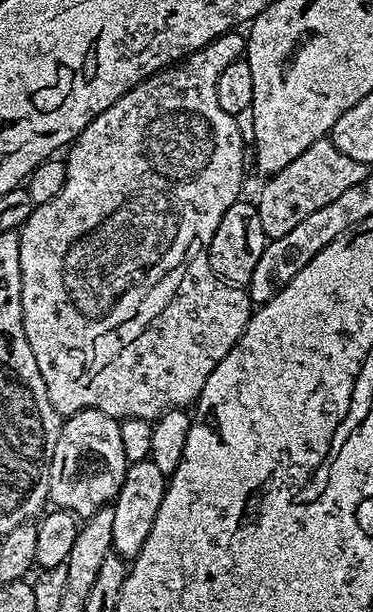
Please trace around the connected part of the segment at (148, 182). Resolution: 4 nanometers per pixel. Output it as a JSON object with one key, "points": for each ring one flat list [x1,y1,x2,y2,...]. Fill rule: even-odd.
{"points":[[239,30,226,32,221,34,212,44,206,44,201,50,189,54,178,64,164,68,162,72,155,72,149,79,142,80,133,90,129,90,124,96,117,98,117,102,113,102,113,106,109,106,109,110,97,114,97,118,93,118,93,122,89,122,89,126,85,126,83,133,66,149,67,177,65,178,65,186,61,186,61,194,57,194,57,198,49,198,49,202,36,204,35,209,31,211,31,217,25,221,22,228,18,229,19,261,21,262,21,310,23,311,25,338,29,338,29,346,33,346,33,358,37,358,37,370,41,370,41,378,45,382,49,402,53,402,53,410,57,410,60,417,74,416,76,412,92,408,116,418,145,418,154,421,156,416,162,416,170,408,186,409,198,400,209,374,213,374,217,362,221,362,221,358,225,358,225,354,229,354,229,350,233,350,233,346,241,338,245,326,250,322,253,311,250,295,242,287,229,284,226,280,220,278,211,268,209,254,207,253,213,242,213,234,217,234,217,226,221,226,221,218,225,214,225,210,229,210,229,206,233,206,236,200,240,199,242,192,239,191,243,188,243,132,239,129,240,121,236,117,225,114,225,110,221,110,221,106,217,106,217,78,221,74,221,70,225,70,225,66,229,66,229,62,240,59,244,52,244,33]]}

